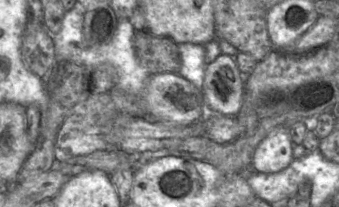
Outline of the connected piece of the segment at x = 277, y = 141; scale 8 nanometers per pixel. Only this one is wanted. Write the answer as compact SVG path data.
M278 127L269 133L256 147L252 171L258 173L277 173L292 162L293 143L287 128Z

